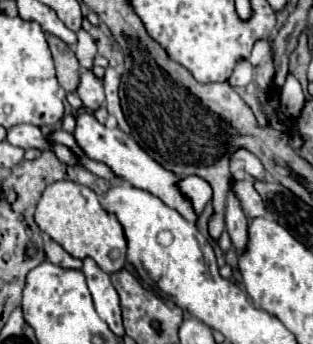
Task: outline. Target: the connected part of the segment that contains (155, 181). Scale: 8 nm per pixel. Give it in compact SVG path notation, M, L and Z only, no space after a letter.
M72 112L74 118L76 118L76 130L74 130L74 138L76 138L76 144L82 148L82 152L92 158L92 160L98 160L98 162L104 162L108 164L114 174L120 178L120 180L126 180L128 184L136 186L136 188L142 188L154 196L158 196L164 204L168 204L170 208L178 210L188 222L196 222L196 214L190 206L190 202L180 194L180 190L176 188L176 182L178 182L178 176L172 176L172 172L168 172L166 168L160 168L160 164L156 164L138 144L132 136L128 136L126 132L122 132L120 128L106 128L102 126L92 114L84 112L84 114L76 114Z

